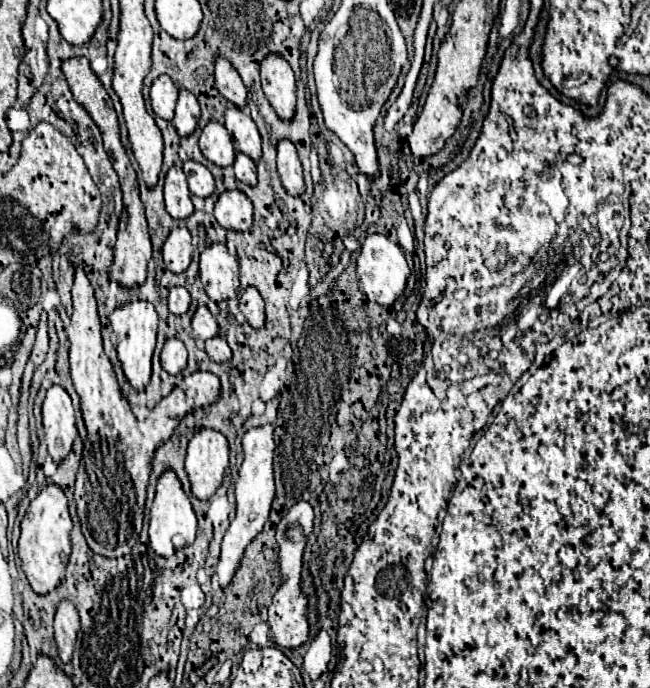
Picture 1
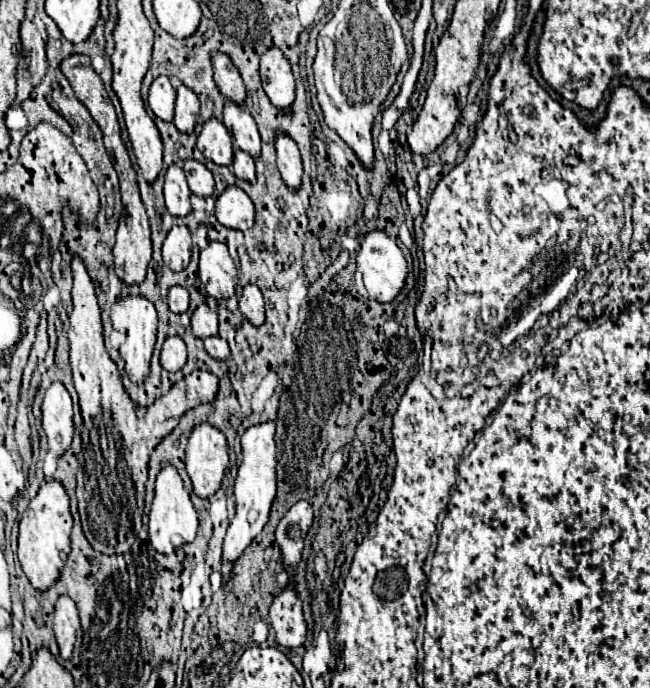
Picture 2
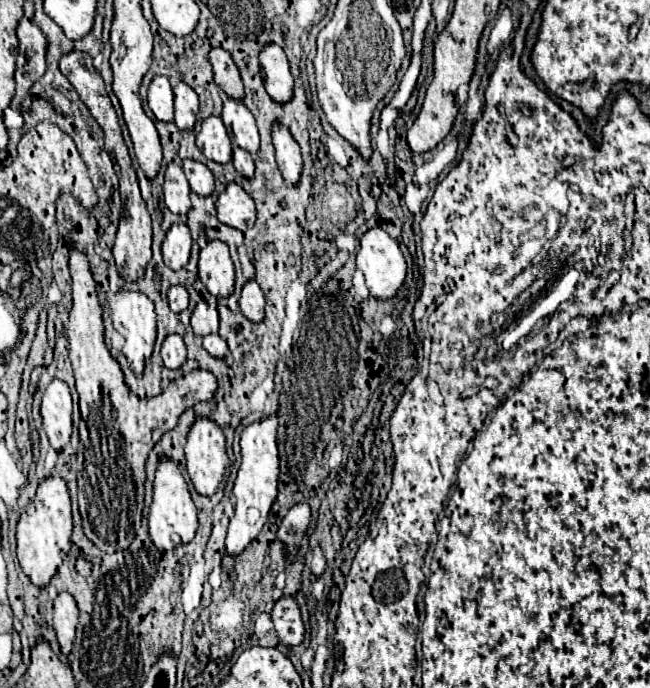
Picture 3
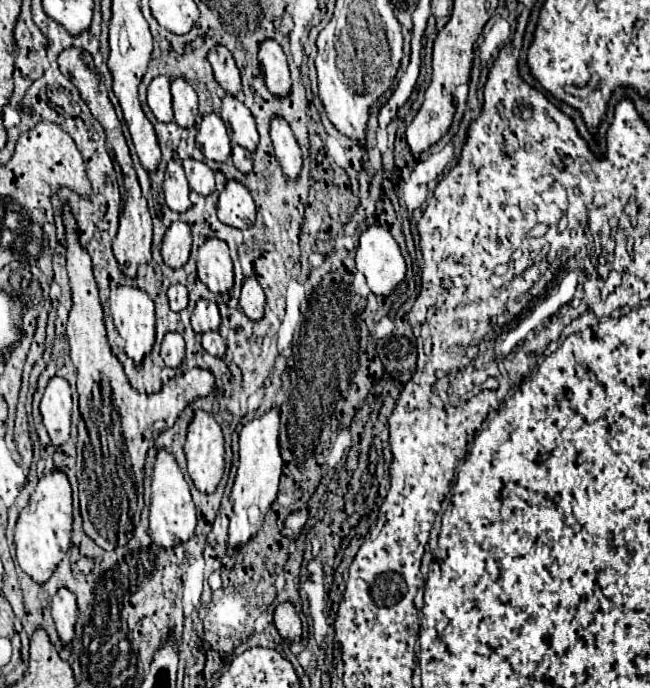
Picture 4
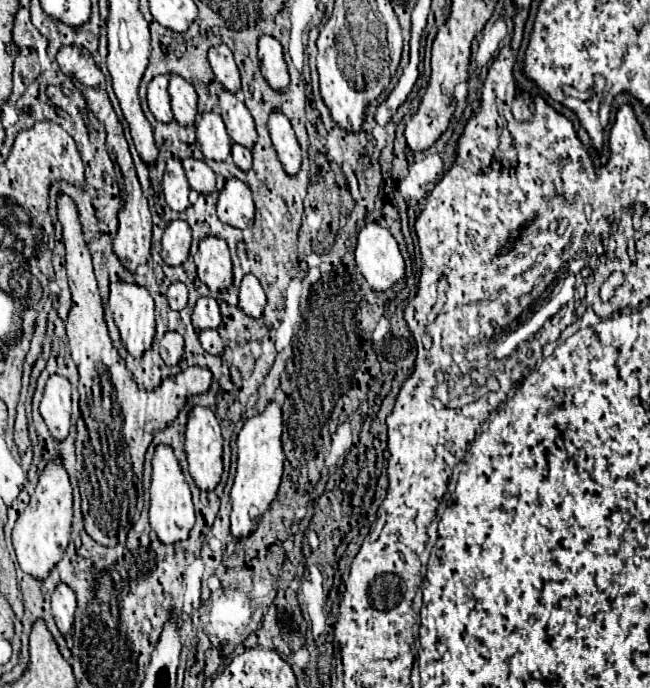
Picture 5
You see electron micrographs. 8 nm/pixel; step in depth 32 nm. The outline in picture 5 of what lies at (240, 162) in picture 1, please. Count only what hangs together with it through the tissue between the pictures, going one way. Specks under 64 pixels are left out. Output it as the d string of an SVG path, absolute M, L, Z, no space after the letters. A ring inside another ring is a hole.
M234 142L232 144L232 158L234 158L234 164L238 168L250 170L250 166L252 166L252 154L250 154L248 148L244 148L244 146L240 146L240 144Z

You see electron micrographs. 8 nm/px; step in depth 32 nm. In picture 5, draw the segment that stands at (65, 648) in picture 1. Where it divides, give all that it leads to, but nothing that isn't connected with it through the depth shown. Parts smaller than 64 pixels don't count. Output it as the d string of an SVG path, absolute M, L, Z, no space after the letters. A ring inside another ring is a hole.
M60 582L56 590L52 592L52 614L54 614L58 630L64 636L72 632L74 610L76 610L76 594L72 592L72 588L68 588L68 584Z

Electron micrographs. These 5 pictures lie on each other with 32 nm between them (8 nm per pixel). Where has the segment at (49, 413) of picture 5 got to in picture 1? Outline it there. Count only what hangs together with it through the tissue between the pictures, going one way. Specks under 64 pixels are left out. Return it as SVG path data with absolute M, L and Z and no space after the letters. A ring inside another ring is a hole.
M60 384L48 388L42 404L42 416L44 416L48 454L58 464L72 450L72 442L78 434L72 400Z

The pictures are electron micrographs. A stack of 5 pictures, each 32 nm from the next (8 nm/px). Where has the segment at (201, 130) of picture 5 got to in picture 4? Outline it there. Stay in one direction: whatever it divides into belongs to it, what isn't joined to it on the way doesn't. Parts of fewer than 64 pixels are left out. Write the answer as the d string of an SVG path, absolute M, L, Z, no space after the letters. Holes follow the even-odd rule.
M212 112L204 114L198 124L198 134L196 134L196 146L200 152L216 162L226 162L230 156L230 138L226 132L226 126L222 118Z

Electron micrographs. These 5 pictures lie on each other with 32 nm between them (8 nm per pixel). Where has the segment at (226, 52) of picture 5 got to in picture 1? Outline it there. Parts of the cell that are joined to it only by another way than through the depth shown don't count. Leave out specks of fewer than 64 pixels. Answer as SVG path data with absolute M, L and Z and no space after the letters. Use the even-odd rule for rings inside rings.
M216 56L214 78L216 78L218 92L228 102L232 102L238 108L244 108L246 106L246 94L248 94L246 92L246 86L240 80L240 74L236 72L236 68L232 68L232 64L226 58L222 58L222 56Z

